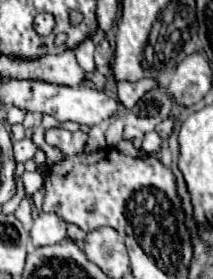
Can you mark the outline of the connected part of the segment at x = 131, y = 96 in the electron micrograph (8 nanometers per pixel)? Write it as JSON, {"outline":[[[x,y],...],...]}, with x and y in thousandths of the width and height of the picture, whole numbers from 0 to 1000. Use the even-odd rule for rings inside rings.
{"outline":[[[662,283],[643,297],[596,297],[596,305],[559,305],[549,312],[549,341],[559,362],[577,369],[577,384],[615,391],[700,319],[718,319],[737,297],[718,283]]]}

